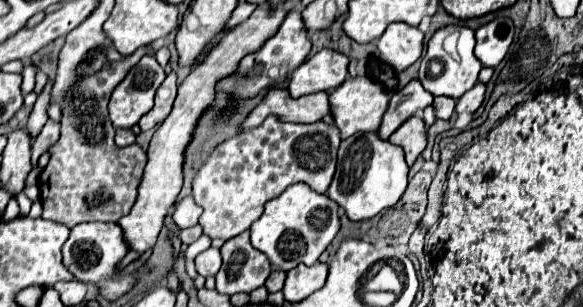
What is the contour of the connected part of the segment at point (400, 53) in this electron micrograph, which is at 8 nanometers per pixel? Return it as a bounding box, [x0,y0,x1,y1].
[378,22,424,72]

